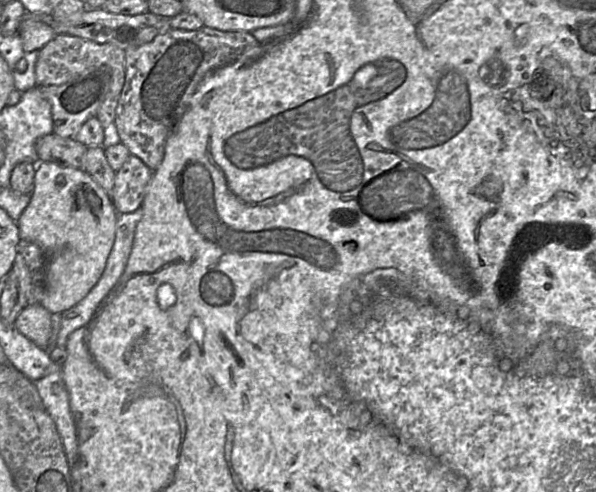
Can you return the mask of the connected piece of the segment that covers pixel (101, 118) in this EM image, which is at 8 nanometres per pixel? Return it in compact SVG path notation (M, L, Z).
M56 35L38 51L35 65L37 86L57 86L65 84L79 75L88 74L100 67L108 67L111 73L109 90L102 102L96 118L103 128L114 123L115 111L125 82L125 52L113 44L99 44L78 36Z

